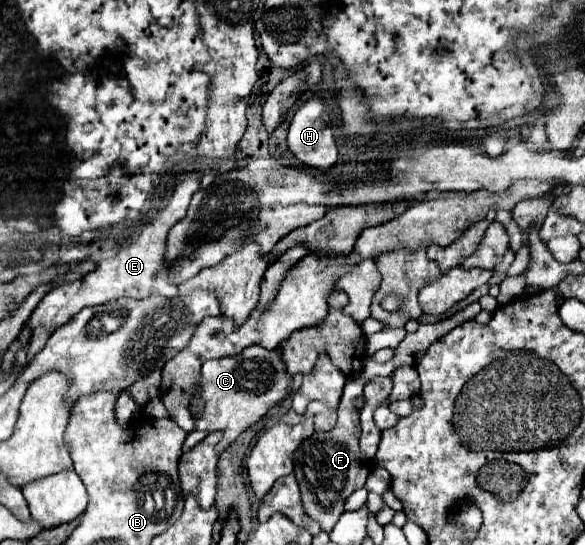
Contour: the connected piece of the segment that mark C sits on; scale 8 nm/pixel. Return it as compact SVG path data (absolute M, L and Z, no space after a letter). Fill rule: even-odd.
M259 345L245 347L237 357L209 359L201 367L201 395L205 401L203 413L195 419L197 427L185 439L183 451L189 451L203 441L211 431L223 431L223 439L217 445L217 453L225 451L245 429L253 427L271 407L279 405L293 393L291 379L285 371L285 363L277 349L269 351ZM233 415L233 425L231 425Z

